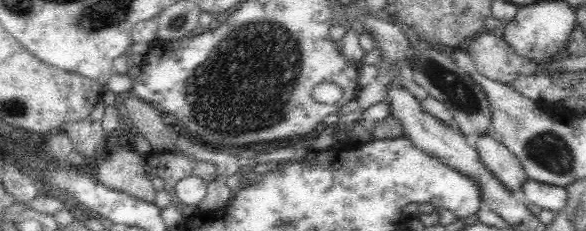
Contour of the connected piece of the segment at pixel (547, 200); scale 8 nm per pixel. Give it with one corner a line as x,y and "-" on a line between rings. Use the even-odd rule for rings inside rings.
526,179
521,186
522,194
529,203
537,204
551,211
564,210
565,187
556,187
532,179

